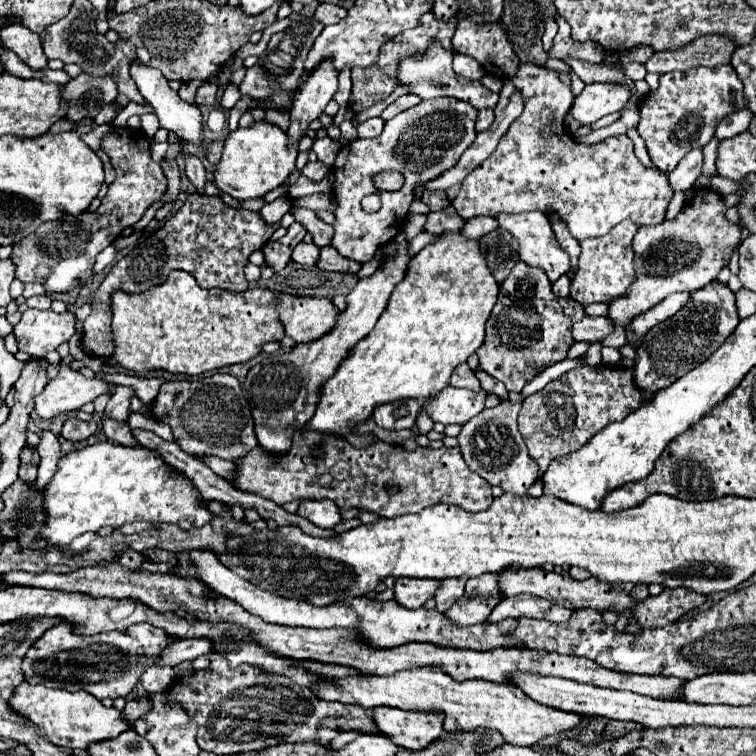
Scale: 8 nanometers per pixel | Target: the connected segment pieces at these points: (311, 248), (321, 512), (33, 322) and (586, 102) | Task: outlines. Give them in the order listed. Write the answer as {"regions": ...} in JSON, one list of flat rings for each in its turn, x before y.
{"regions":[[[298,243,292,251,292,261,302,267,310,267,318,261,318,253,320,249,314,243]],[[330,499,302,501,298,505,296,513,306,517,310,523,314,523,314,525,318,525,322,529,332,529,336,523,340,523,340,509]],[[28,309,22,313,20,323,14,327,18,351,38,359,48,351,54,351,60,343,68,341,74,333,74,313,66,311,58,315,52,309]],[[592,83,576,97,572,115,576,121,590,125,604,115,622,111,632,95,630,85,622,83]]]}

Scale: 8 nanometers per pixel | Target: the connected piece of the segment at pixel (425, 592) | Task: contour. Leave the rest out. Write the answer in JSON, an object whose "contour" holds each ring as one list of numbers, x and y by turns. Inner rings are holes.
{"contour":[[396,579,394,585,394,601,408,609,418,609,426,603,426,599,434,597,440,581,436,579]]}

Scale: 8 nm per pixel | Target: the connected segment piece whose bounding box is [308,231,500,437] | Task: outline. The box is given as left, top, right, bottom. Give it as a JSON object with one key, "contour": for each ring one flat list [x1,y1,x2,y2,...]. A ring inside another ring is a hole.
{"contour":[[456,231,442,233,434,243,426,245,410,261,402,283,398,283,392,291,376,327,350,351,334,377,324,383,320,391,320,403,314,417,310,419,308,429,344,437,362,421,370,419,376,405,406,397,420,399,422,403,430,395,438,395,438,391,442,391,442,387,450,383,454,367,464,363,480,347,480,343,484,343,484,325,498,299,498,289,500,285,492,277,492,271,488,269,486,259,480,251,480,239,466,239]]}

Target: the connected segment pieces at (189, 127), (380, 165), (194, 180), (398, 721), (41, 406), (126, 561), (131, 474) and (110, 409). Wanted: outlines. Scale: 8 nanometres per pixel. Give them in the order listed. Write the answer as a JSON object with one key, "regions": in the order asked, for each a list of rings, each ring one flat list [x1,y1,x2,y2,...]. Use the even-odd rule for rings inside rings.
{"regions":[[[138,59,134,63,130,63,130,75,132,75,134,83,138,85,138,91,142,93,146,103,154,107,154,111,160,119,160,127,176,133,182,141,190,141,194,145,200,145,200,139,202,139,202,113,200,113,198,105,190,105,190,103,182,101,178,97,178,93,170,89,168,81,164,79,164,75,158,69,146,67,146,65,138,63]],[[438,97,422,101,416,107,402,111,394,119,386,121,380,137,356,139,344,145,338,151,332,167,332,199,336,203,336,209,332,223,334,237,330,245,336,247,342,253,342,257,352,259,356,263,372,261,376,251,400,233,416,191,426,187,430,179,436,179,438,175,454,167,462,153,474,143,476,113,478,111,470,103,464,103,454,97],[388,169,396,169,404,175,404,187,400,191,388,193,378,191,374,187,372,175],[372,193,376,193,382,199,382,207,376,213,364,213,360,201,362,197]],[[192,155,186,157,186,177,196,187,198,193,204,193,204,187,206,187,206,169,204,169,200,159,196,159]],[[376,707,374,723,378,731,408,751,422,751,434,739,444,733,442,715,432,713,408,713,394,707]],[[69,354,62,358,58,375,46,383,40,395,34,397,34,411,42,419,54,419,62,413,76,411,98,395,108,393,106,381,100,381,98,377,86,379,80,371,72,371,66,365,66,358,74,357]],[[128,549,128,551,118,559,118,563,120,563,120,565,124,565,124,567,130,567,130,569,140,569,140,567,142,567,142,563,144,563,144,557,142,557,140,553,136,553,136,551]],[[98,441,64,455,56,475,46,485,44,501,48,523,40,533,58,547,66,547,74,537,86,531,96,533,106,525,120,529,124,523,152,521,176,523,182,529,190,529,202,527,212,517,192,481,174,471,156,451,110,441]],[[118,387,116,393,110,397,108,405,106,405,106,411,104,415,108,419,116,419,120,423,126,423,128,421,128,415,130,415,130,397,134,395,132,389,128,387]]]}

